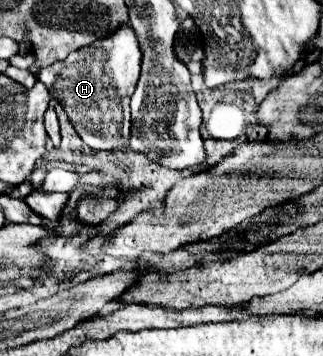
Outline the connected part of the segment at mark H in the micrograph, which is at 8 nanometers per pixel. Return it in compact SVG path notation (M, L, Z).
M125 25L115 35L75 51L59 63L41 67L35 77L49 87L51 95L63 105L77 135L93 151L113 151L129 141L129 99L139 79L139 67L139 43L133 29Z

